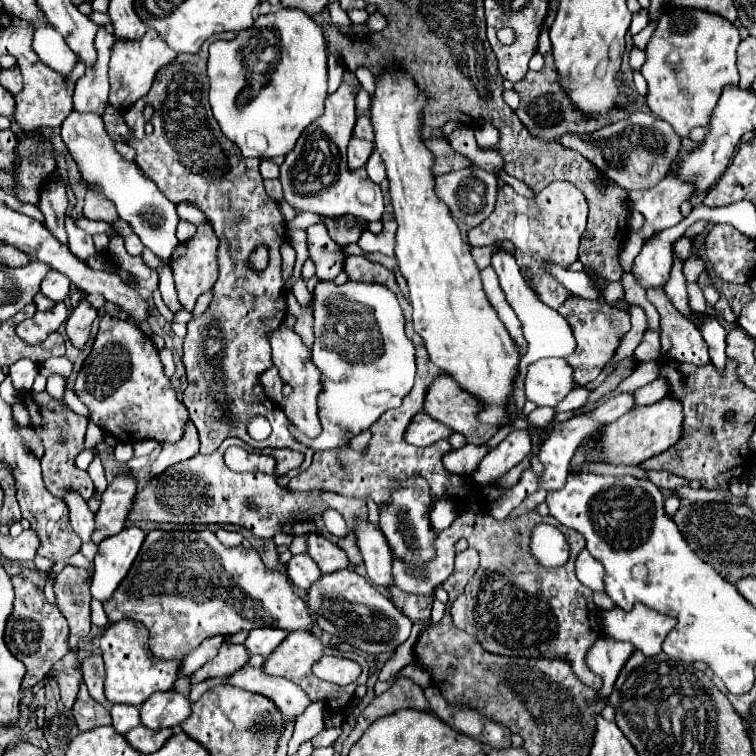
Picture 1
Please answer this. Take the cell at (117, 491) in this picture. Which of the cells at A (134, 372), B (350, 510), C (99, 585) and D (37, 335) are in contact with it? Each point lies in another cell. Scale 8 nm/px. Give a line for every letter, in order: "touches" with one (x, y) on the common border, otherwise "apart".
A: apart
B: touches (131, 508)
C: touches (114, 533)
D: apart

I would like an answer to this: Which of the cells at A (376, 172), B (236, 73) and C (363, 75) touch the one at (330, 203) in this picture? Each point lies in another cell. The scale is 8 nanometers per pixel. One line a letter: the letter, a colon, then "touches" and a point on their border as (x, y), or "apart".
A: touches (369, 178)
B: touches (309, 124)
C: touches (356, 78)

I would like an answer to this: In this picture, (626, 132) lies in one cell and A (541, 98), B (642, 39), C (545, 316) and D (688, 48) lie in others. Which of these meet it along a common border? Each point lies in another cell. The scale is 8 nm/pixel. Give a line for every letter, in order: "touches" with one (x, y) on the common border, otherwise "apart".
A: touches (595, 130)
B: apart
C: apart
D: touches (667, 123)

